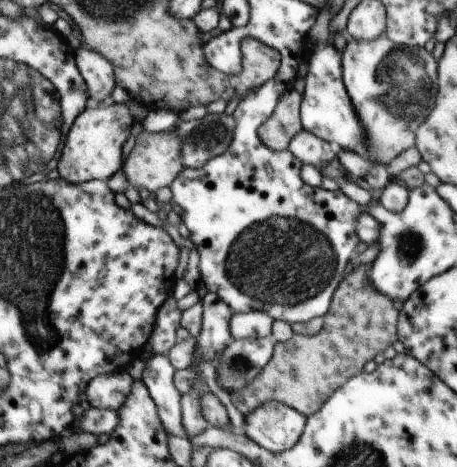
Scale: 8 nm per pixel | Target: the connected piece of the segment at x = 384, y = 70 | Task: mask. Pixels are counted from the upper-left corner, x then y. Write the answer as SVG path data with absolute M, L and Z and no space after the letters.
M346 31L343 36L346 44L341 52L342 79L365 132L365 145L357 153L370 161L388 164L402 150L415 146L418 125L434 108L437 62L424 47L401 47L384 34L372 41L356 40Z

